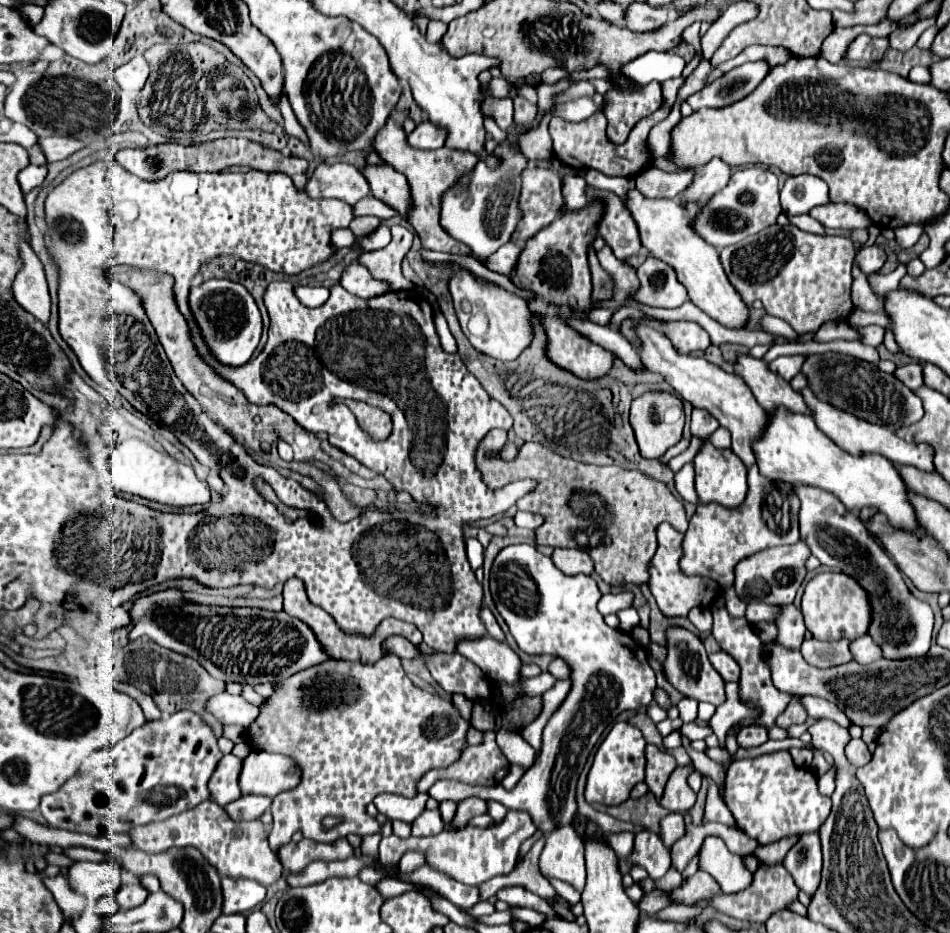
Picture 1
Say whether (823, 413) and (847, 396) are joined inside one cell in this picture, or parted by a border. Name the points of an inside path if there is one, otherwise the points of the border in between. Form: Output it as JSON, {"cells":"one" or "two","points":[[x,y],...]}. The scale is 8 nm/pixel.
{"cells":"two","points":[[809,388],[822,401],[827,401],[829,404],[835,405],[840,409],[855,413],[866,421],[888,427],[888,429],[895,432]]}

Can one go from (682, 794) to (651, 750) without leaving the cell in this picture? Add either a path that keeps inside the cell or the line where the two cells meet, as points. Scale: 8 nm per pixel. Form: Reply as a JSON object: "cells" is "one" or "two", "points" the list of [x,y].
{"cells":"two","points":[[658,800],[660,800],[662,798],[662,795],[664,794],[664,789],[666,783],[668,782],[668,779],[670,778],[670,775],[679,766]]}

